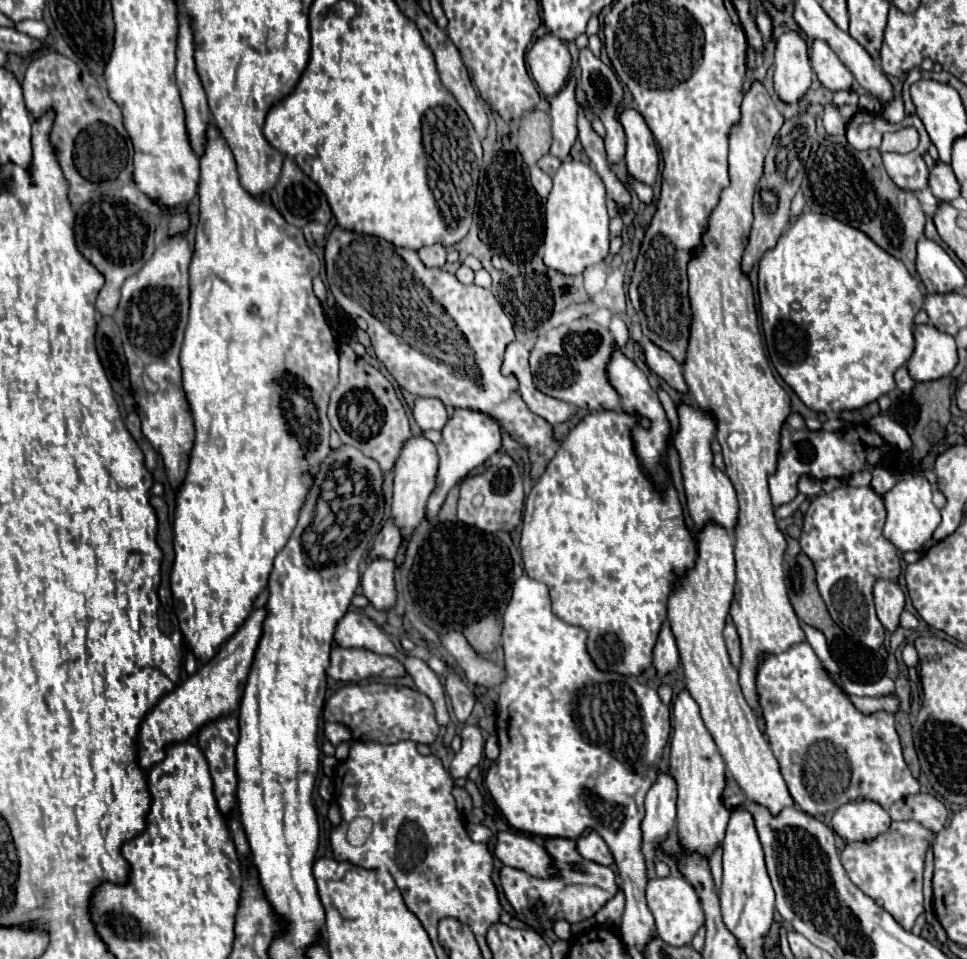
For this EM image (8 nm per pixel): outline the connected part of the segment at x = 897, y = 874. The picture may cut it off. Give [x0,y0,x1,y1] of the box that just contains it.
[841,822,935,930]

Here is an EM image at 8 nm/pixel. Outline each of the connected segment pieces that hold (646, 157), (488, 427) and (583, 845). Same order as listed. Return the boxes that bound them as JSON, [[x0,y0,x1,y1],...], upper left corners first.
[[619,108,659,184],[427,408,501,520],[577,832,613,866]]

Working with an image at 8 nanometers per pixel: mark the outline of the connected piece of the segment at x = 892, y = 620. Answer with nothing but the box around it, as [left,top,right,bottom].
[873,580,905,632]

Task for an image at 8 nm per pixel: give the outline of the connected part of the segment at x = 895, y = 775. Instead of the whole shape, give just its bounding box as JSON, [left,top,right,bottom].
[757,642,921,816]

